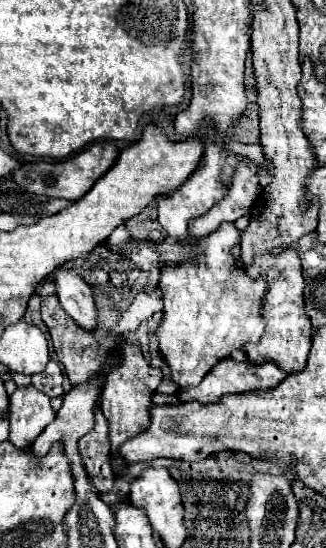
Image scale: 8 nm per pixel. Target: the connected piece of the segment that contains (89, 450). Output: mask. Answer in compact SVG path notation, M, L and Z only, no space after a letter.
M96 409L96 425L78 441L78 451L82 455L84 471L98 495L112 489L114 471L110 467L110 443L108 443L108 423L106 417Z

